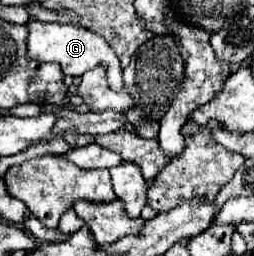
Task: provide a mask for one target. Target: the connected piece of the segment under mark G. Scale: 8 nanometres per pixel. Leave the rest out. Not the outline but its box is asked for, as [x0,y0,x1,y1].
[27,18,123,86]

